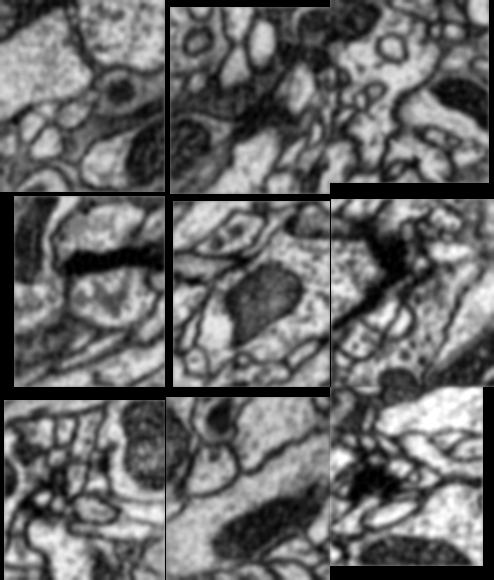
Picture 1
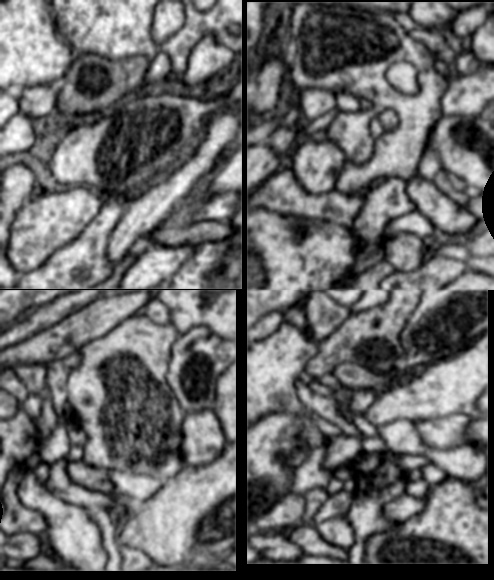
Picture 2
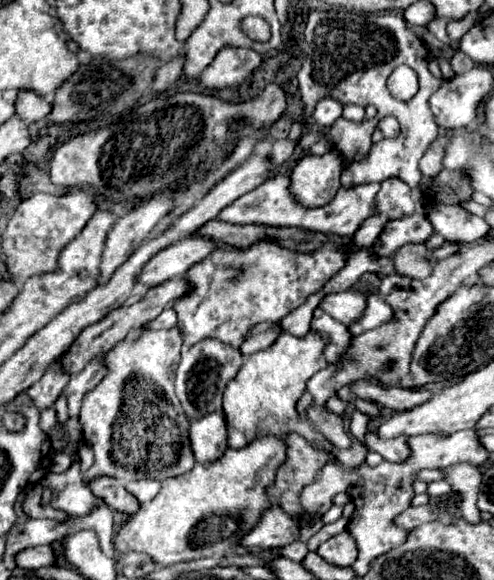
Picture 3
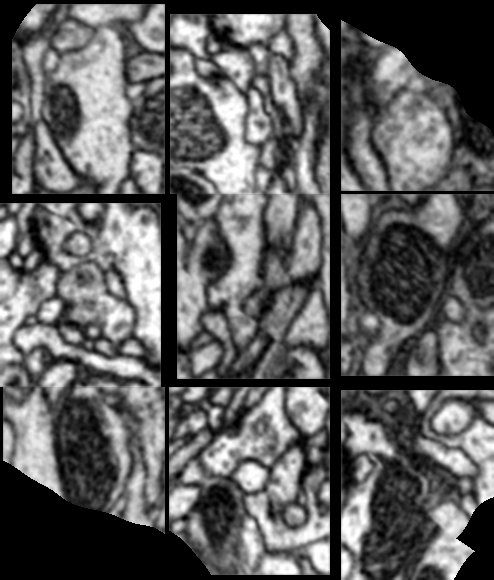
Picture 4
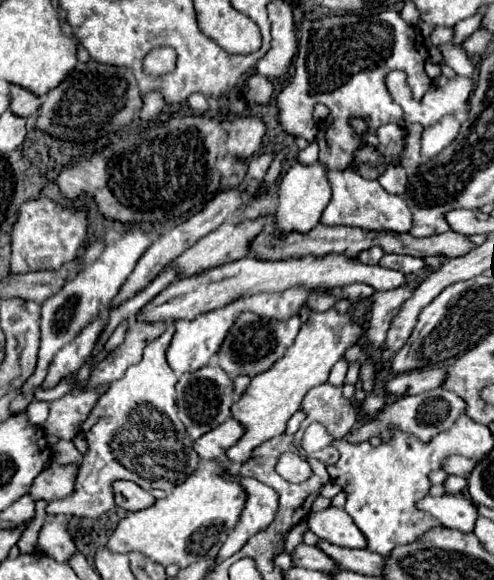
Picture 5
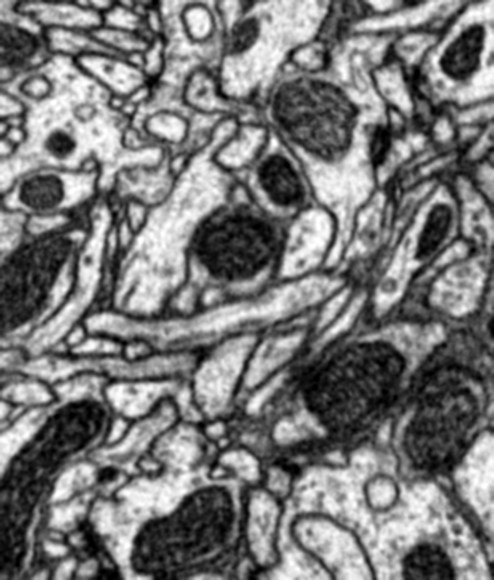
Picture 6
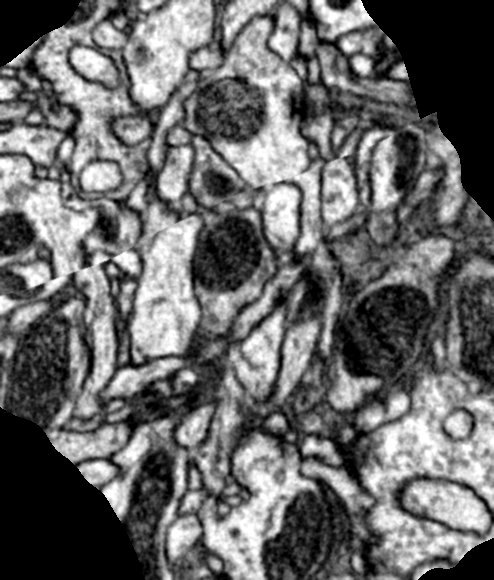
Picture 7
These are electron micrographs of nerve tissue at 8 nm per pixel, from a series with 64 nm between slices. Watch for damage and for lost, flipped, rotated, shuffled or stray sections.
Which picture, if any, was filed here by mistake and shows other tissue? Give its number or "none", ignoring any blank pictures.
none

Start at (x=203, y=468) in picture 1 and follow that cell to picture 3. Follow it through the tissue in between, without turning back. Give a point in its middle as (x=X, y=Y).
(x=208, y=439)

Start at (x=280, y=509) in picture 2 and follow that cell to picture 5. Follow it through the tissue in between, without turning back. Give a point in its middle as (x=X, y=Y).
(x=262, y=507)

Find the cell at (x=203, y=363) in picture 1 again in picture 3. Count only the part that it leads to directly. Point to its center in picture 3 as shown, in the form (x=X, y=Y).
(x=167, y=320)

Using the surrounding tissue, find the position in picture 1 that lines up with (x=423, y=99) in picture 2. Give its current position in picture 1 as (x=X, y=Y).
(x=412, y=66)

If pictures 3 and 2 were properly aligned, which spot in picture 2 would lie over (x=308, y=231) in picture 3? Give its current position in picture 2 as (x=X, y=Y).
(x=309, y=226)

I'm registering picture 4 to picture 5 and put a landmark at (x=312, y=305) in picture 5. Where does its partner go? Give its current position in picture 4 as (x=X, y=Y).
(x=228, y=335)

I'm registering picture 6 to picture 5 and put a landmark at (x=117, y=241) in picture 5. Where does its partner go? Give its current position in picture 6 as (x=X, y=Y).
(x=391, y=311)

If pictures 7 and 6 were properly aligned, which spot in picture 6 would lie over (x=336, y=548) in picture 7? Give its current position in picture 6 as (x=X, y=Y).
(x=222, y=549)

